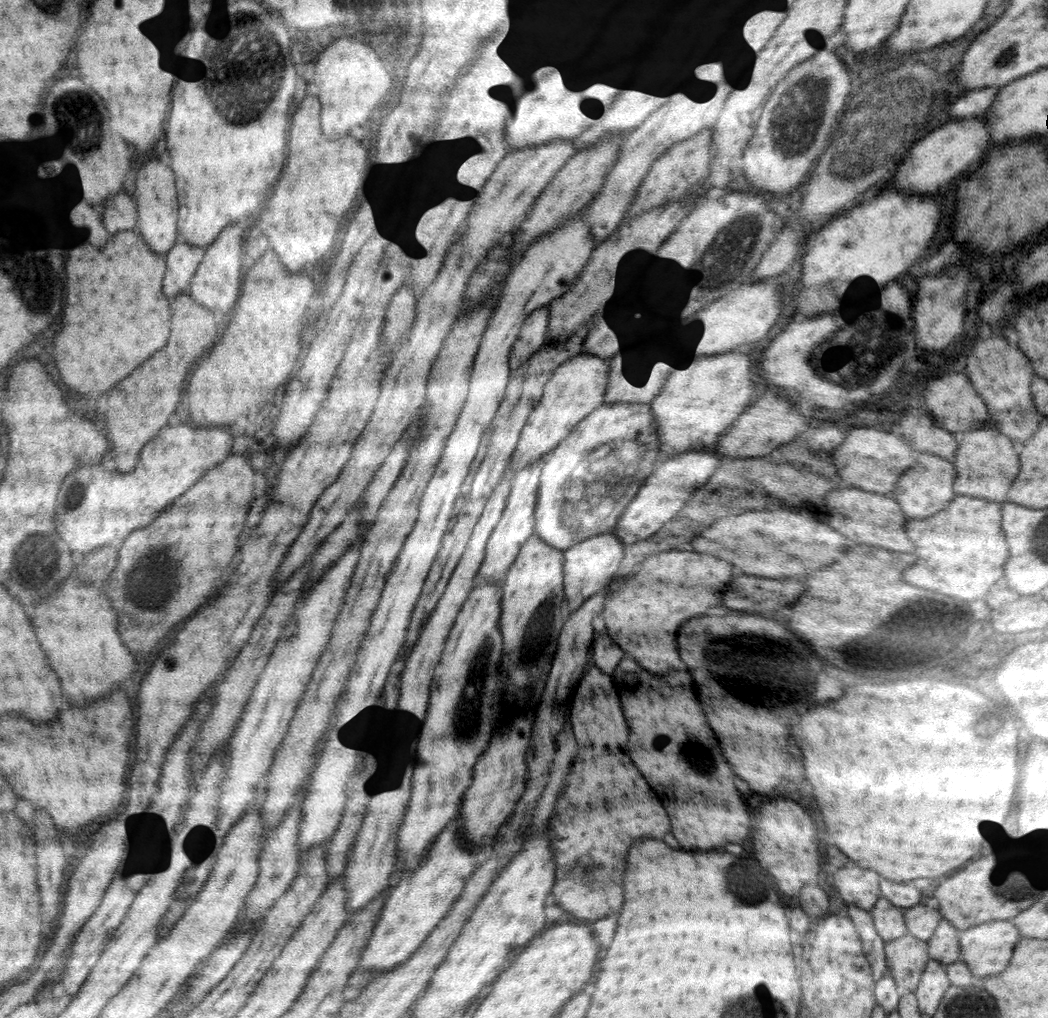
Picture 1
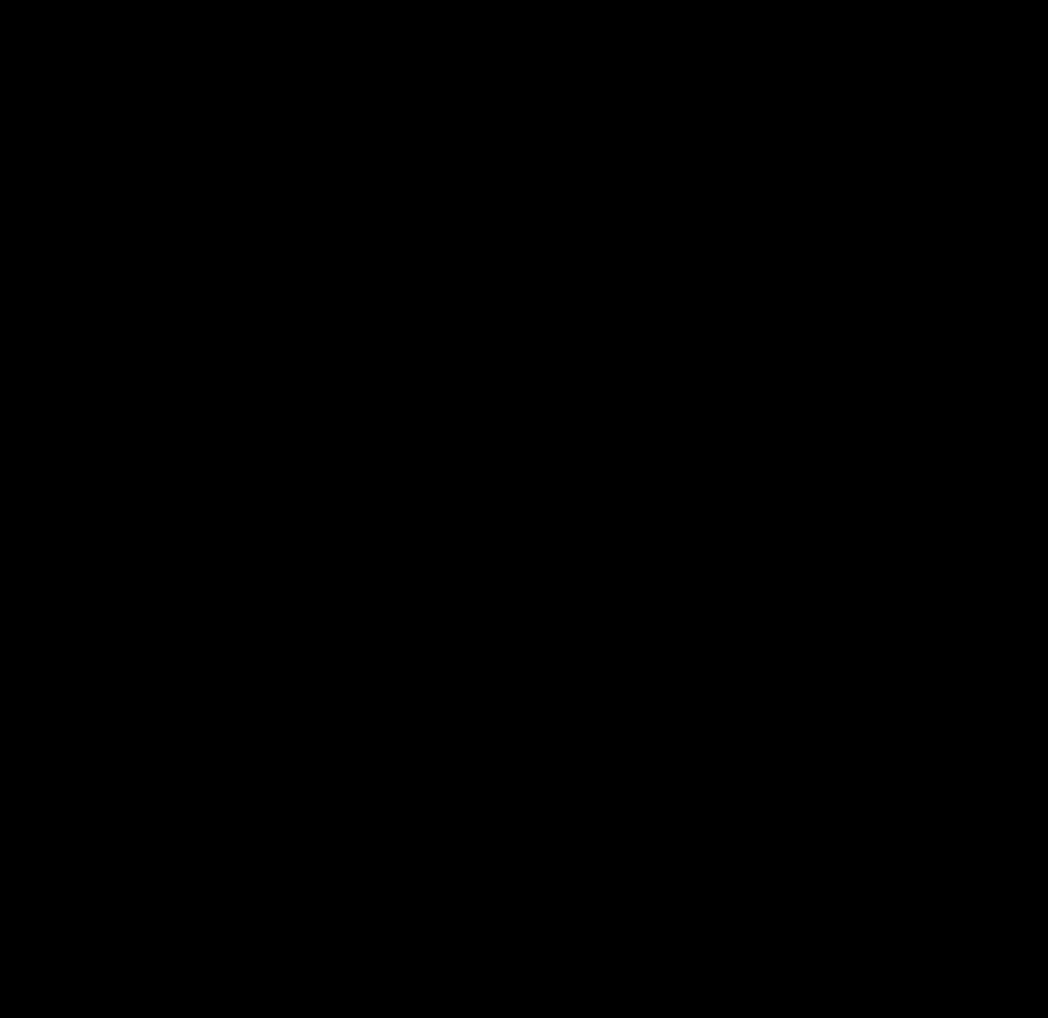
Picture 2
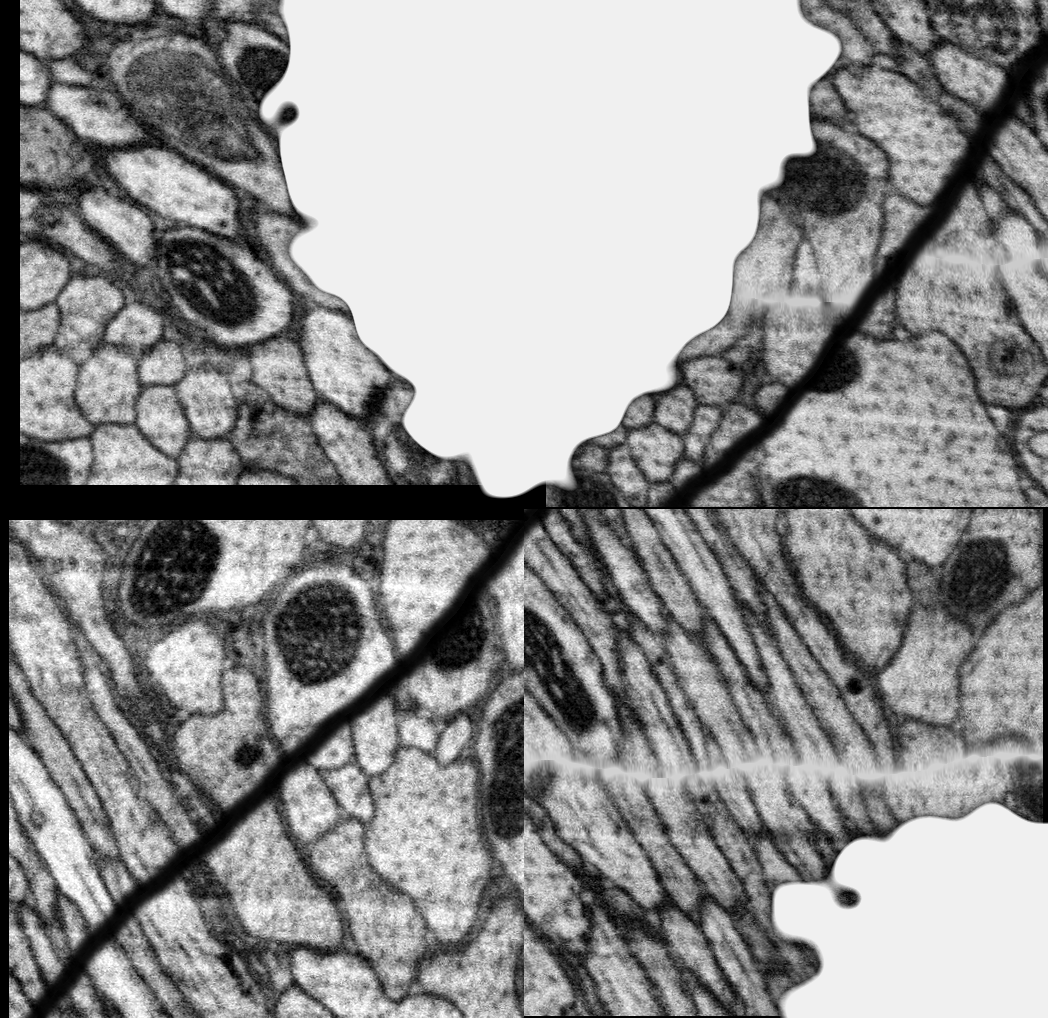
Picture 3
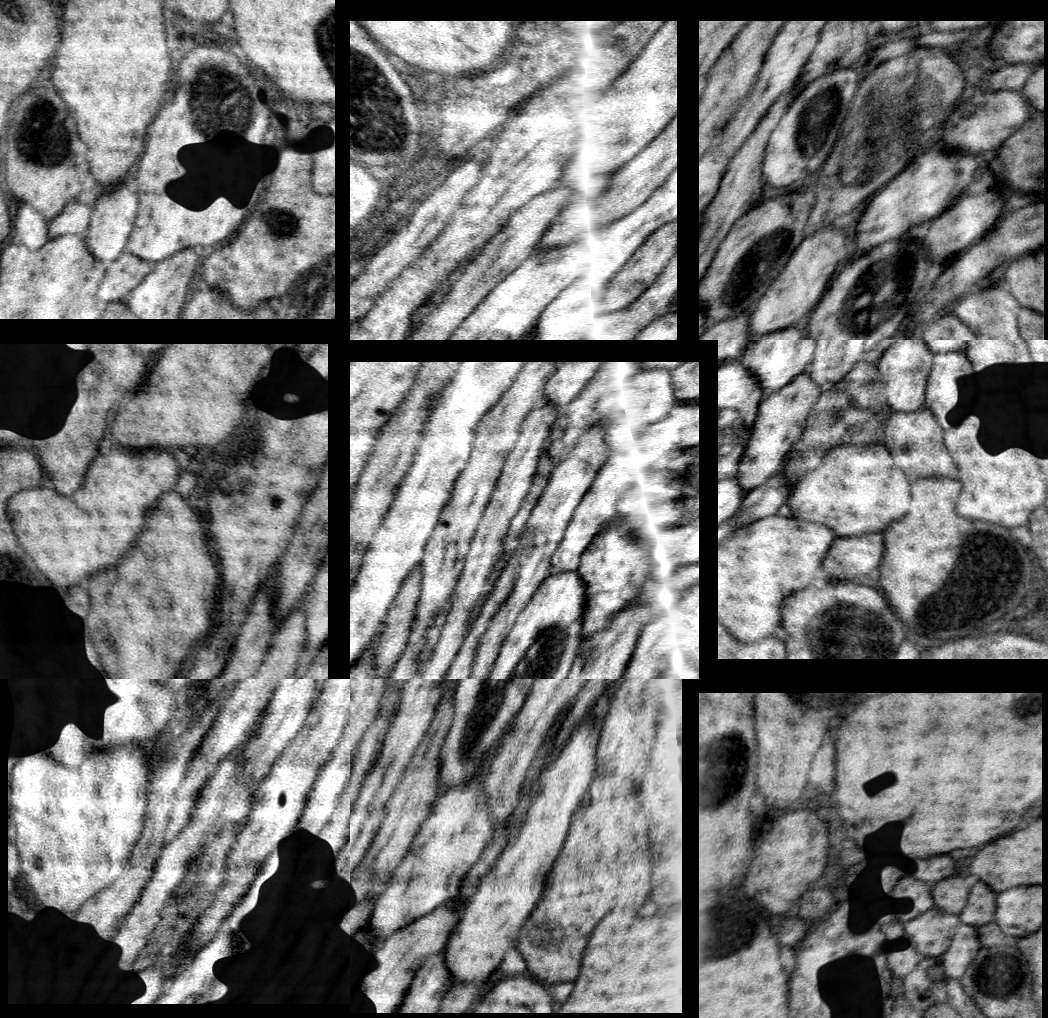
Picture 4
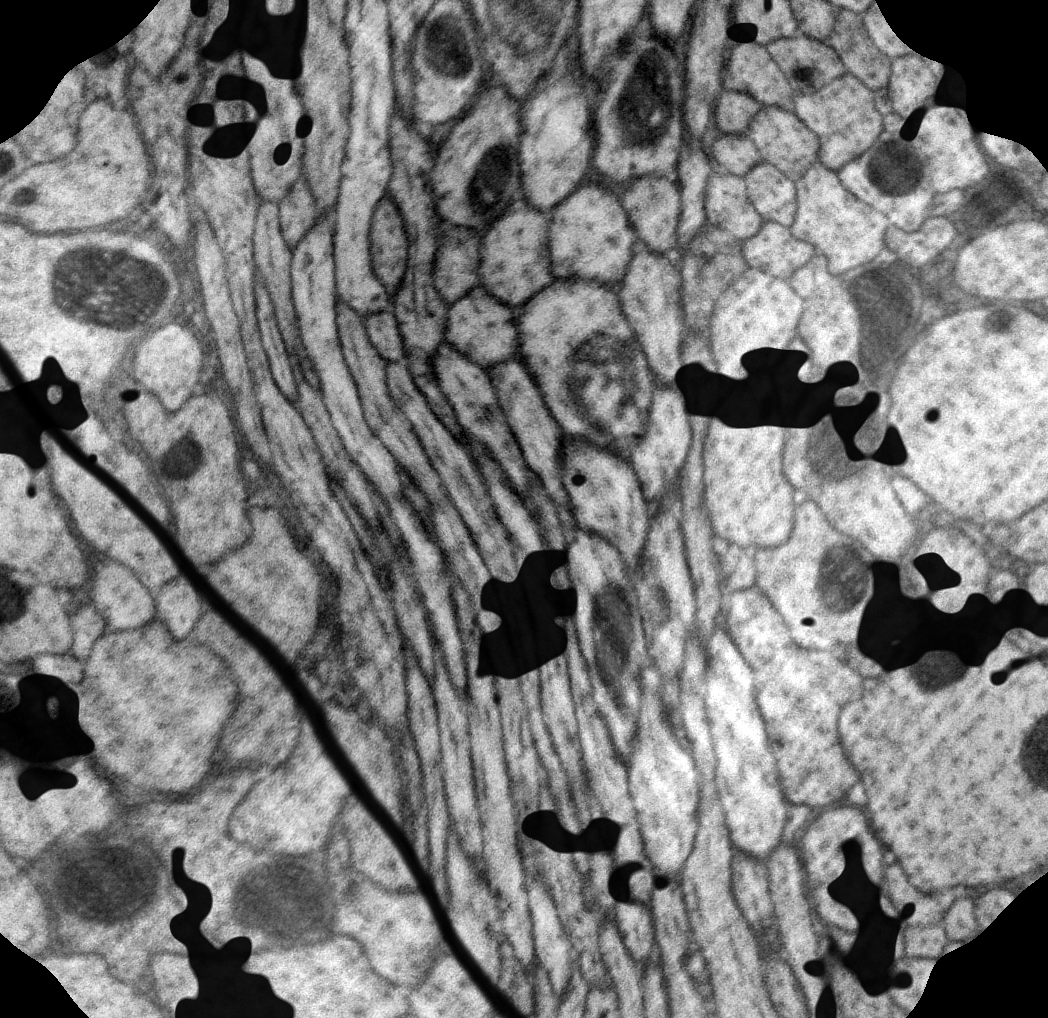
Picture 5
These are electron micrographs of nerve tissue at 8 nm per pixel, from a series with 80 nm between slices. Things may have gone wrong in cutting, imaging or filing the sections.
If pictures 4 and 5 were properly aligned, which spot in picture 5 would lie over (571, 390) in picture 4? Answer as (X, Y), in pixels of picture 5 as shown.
(395, 352)

